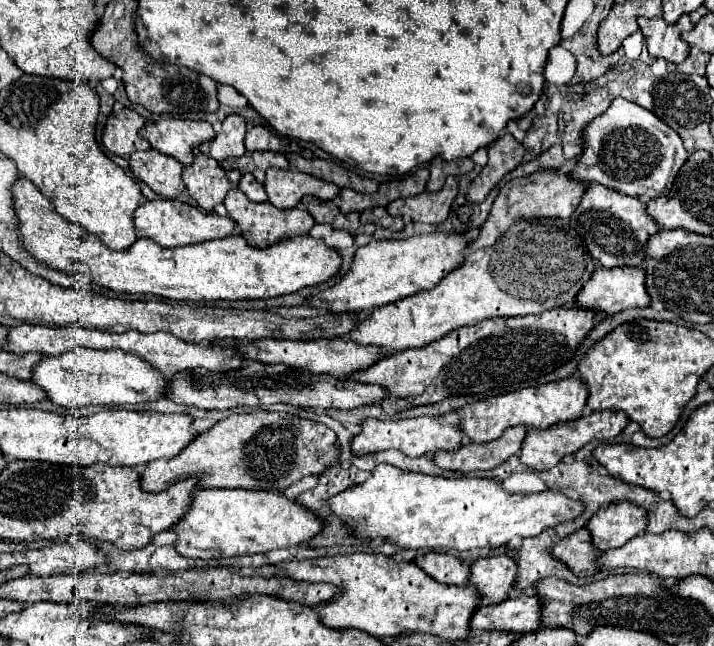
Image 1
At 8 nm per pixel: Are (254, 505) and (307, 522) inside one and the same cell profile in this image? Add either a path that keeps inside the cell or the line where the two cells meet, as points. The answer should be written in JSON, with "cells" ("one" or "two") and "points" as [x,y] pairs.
{"cells":"one","points":[[263,519]]}

